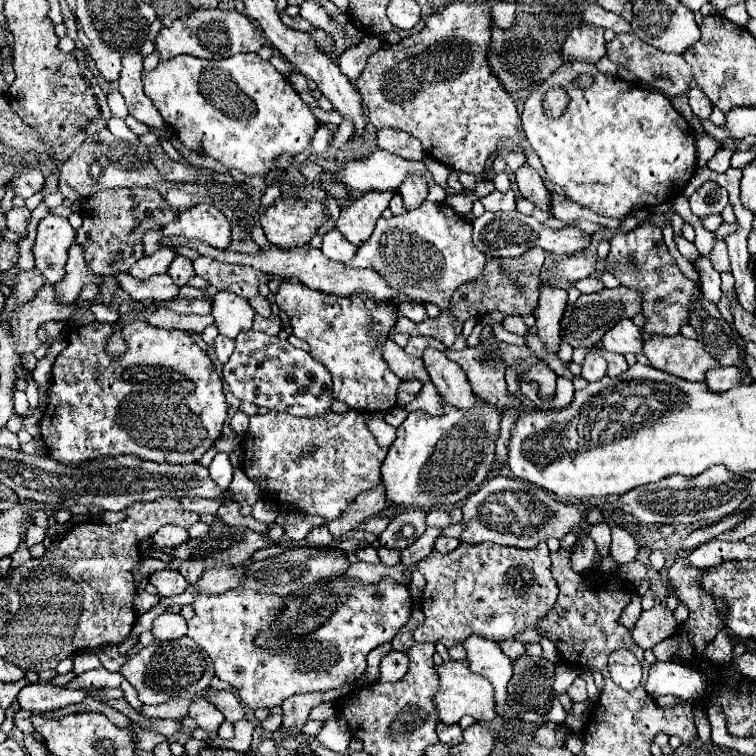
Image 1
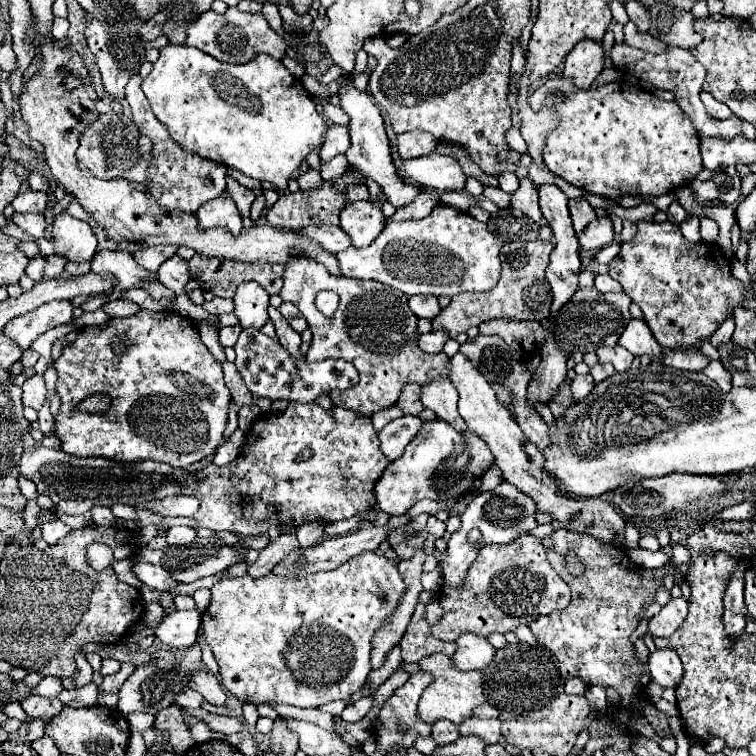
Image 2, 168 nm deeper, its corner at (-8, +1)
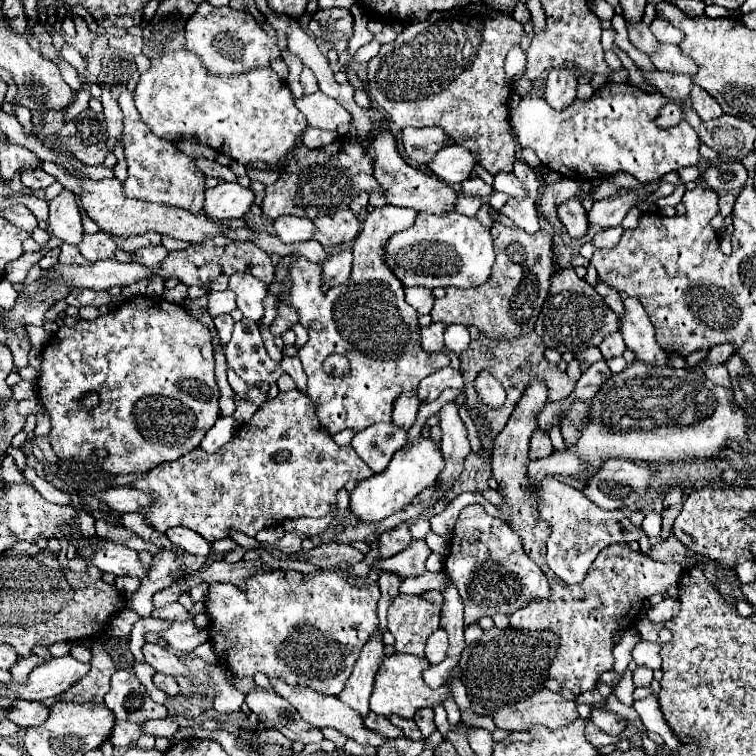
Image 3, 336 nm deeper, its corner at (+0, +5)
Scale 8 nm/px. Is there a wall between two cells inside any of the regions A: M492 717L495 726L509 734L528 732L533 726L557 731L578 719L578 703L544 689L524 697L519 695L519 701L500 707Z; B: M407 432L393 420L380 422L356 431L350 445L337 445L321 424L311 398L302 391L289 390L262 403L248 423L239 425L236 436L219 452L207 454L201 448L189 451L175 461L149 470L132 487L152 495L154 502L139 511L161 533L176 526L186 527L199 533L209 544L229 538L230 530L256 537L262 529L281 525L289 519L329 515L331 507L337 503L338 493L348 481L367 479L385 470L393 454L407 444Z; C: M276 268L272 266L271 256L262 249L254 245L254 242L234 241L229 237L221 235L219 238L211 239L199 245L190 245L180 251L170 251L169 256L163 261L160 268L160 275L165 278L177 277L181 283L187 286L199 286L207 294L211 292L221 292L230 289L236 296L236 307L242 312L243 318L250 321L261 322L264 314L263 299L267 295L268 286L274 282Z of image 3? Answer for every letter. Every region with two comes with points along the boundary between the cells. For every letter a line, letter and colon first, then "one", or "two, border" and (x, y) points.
A: one
B: two, border (350, 443), (358, 456), (374, 472)
C: two, border (268, 285), (246, 271), (235, 272), (227, 280), (228, 287)

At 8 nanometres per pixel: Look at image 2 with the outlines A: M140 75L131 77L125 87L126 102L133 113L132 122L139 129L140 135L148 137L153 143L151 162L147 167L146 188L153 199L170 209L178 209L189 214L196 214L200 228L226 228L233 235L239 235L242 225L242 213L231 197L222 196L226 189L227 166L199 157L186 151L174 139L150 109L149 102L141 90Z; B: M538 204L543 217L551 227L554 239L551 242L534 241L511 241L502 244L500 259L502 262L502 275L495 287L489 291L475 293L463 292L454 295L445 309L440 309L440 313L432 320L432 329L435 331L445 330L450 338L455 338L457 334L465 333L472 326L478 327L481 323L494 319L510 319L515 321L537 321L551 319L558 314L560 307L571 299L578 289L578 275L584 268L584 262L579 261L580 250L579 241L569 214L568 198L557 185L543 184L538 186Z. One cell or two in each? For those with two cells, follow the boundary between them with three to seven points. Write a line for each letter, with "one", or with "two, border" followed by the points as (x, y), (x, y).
A: two, border (221, 196), (219, 195), (207, 200), (196, 213)
B: two, border (553, 241), (553, 248), (545, 270), (545, 278), (552, 294), (551, 316)

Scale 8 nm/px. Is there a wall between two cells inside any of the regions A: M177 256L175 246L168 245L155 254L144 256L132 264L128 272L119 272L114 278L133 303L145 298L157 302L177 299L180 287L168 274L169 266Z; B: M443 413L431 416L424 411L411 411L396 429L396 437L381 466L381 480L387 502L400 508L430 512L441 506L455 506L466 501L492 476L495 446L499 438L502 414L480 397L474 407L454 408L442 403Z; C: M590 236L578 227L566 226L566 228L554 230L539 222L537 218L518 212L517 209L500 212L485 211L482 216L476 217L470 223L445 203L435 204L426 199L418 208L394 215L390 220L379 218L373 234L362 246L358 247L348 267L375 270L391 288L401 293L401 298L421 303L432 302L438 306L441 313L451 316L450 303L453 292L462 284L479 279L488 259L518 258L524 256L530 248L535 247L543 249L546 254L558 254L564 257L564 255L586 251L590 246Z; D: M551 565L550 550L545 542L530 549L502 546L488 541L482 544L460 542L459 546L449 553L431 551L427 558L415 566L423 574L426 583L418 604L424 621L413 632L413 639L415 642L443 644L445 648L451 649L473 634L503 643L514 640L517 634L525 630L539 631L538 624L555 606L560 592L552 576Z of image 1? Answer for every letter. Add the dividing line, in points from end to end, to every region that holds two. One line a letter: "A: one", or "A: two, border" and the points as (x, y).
A: two, border (127, 273), (138, 280), (158, 273), (167, 273)
B: one
C: two, border (472, 223), (471, 238), (473, 243), (487, 259)
D: one

